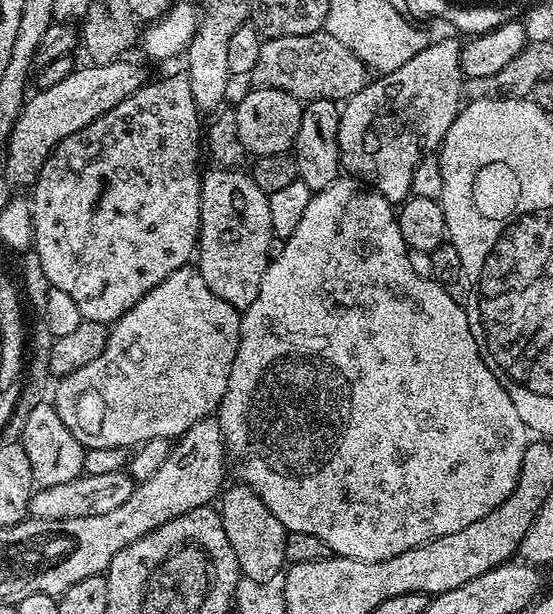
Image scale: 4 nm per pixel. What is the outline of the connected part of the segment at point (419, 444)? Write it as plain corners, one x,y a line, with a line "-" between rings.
354,177
335,179
333,185
329,185
325,189
312,194
309,205
305,208
305,217
301,217
301,222
297,224
297,229
293,229
293,233
287,238
287,244
285,245
285,250
281,252
281,257
268,262
265,273
261,277
261,285
253,305
249,305
242,312
239,321
237,357
233,357
233,369
229,369
229,385
225,389
225,397
220,401
217,412
219,428
223,434
223,443
227,446
227,458
234,474
236,471
239,474
236,476
246,483
248,487
252,487
257,493
257,497
261,497
261,501
265,501
265,505
271,510
273,517
277,517
277,521
281,521
281,525
286,531
289,533
292,531
313,533
313,537
321,537
321,541
325,541
328,552
335,555
343,555
347,559
369,561
370,563
389,561
393,557
397,557
397,553
405,553
409,549
425,545
437,537
445,537
449,533
457,533
457,529
465,529
465,525
473,525
473,521
493,513
493,509
497,509
501,505
501,501
505,501
514,493
519,474
523,468
523,458
529,442
529,432
521,421
516,407
513,406
513,401
509,401
509,393
505,393
501,381
497,381
495,372
489,369
489,365
485,365
485,361
477,349
477,341
469,329
469,321
467,320
464,304
460,300
458,303
451,295
454,294
444,287
442,283
437,283
434,278
417,273
412,256
409,254
409,248
401,237
396,208
384,195
361,185
360,180

